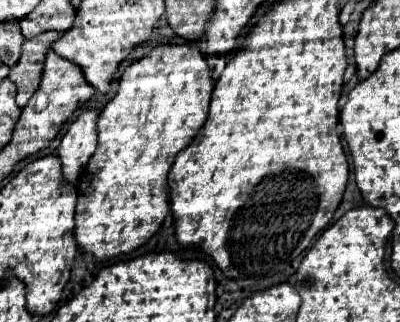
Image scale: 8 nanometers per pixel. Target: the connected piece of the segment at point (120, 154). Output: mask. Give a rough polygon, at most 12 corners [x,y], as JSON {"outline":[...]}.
{"outline":[[194,43],[124,71],[78,181],[74,237],[96,263],[170,211],[166,175],[204,127]]}

